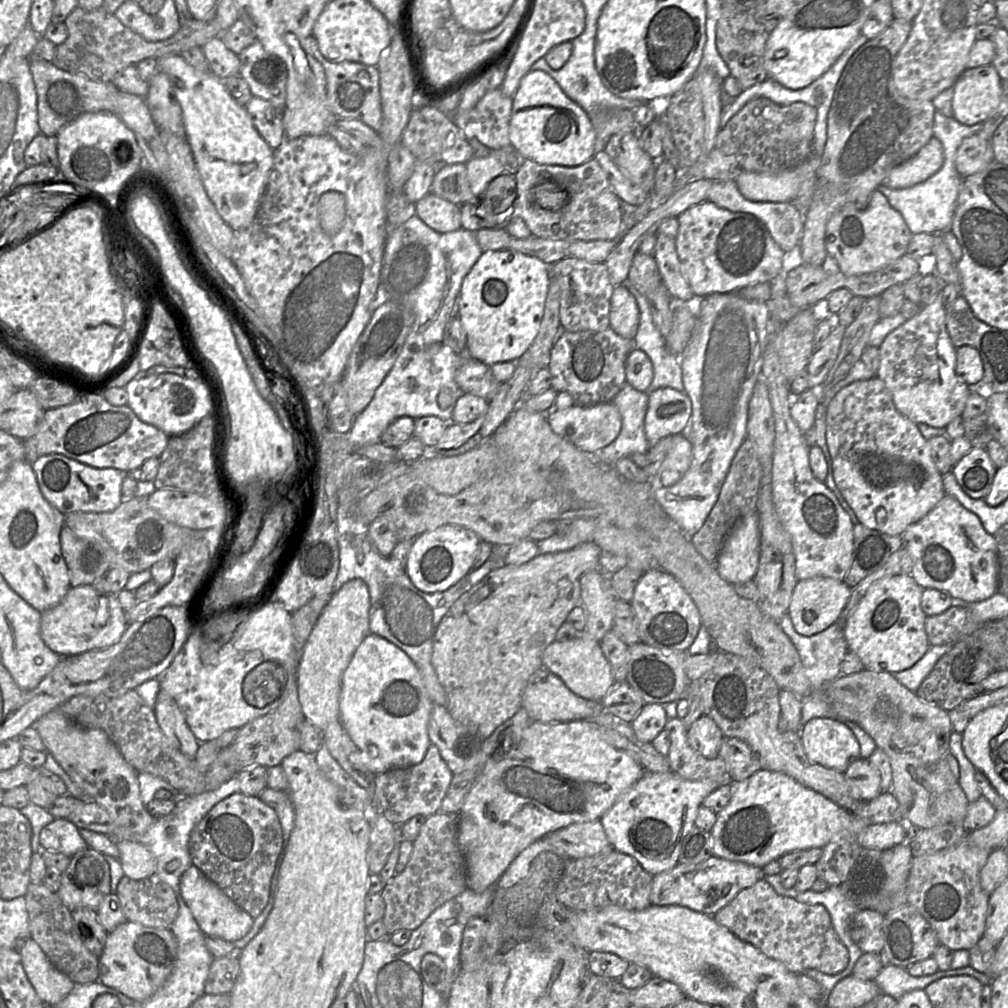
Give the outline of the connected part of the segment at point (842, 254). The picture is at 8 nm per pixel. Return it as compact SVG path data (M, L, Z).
M876 189L865 209L844 207L833 214L826 225L825 247L827 254L837 261L840 272L855 276L882 269L904 256L911 236L901 214Z

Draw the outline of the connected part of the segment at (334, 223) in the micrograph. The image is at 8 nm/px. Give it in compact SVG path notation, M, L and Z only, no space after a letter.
M327 191L318 203L320 225L330 236L336 235L343 226L346 214L346 199L343 193Z

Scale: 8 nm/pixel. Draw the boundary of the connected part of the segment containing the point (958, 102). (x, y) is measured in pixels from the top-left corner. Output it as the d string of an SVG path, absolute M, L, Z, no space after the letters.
M992 64L965 69L953 86L952 117L966 126L989 119L1001 101L1001 78Z

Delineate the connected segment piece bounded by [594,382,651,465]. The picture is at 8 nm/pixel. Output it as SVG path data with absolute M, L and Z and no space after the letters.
M626 382L612 403L622 415L621 432L610 445L594 452L606 465L615 465L619 459L634 453L646 453L651 447L644 430L648 395Z

